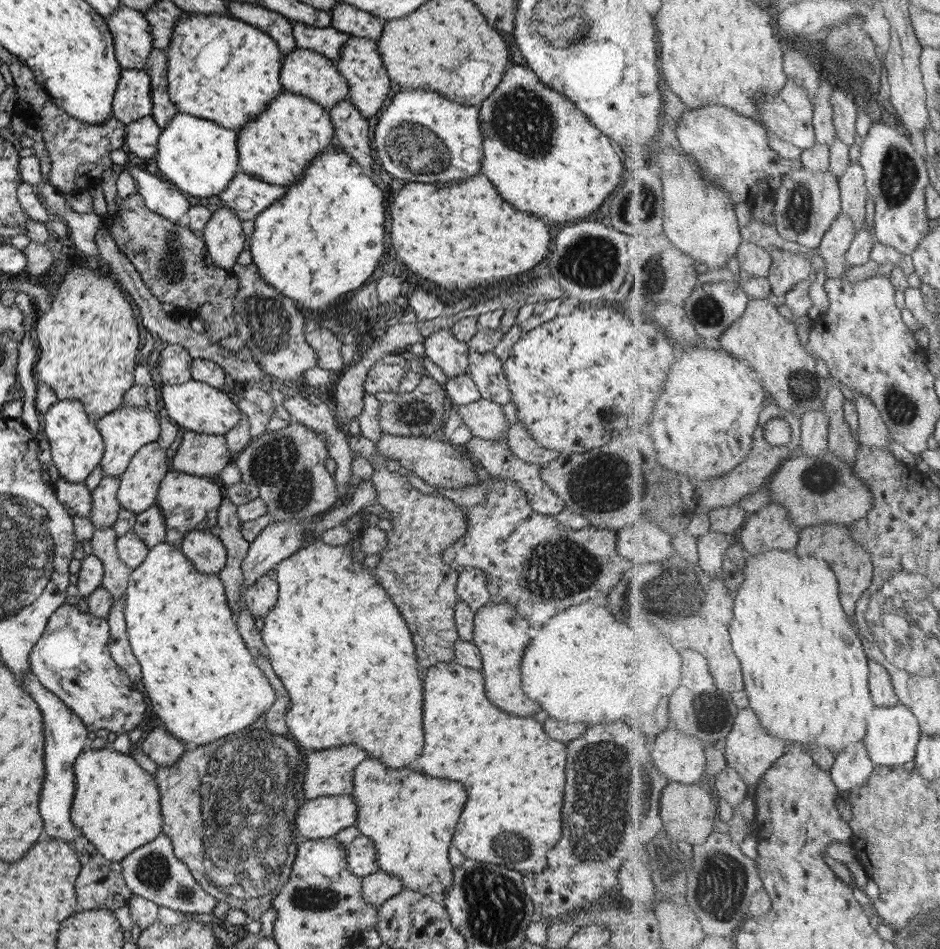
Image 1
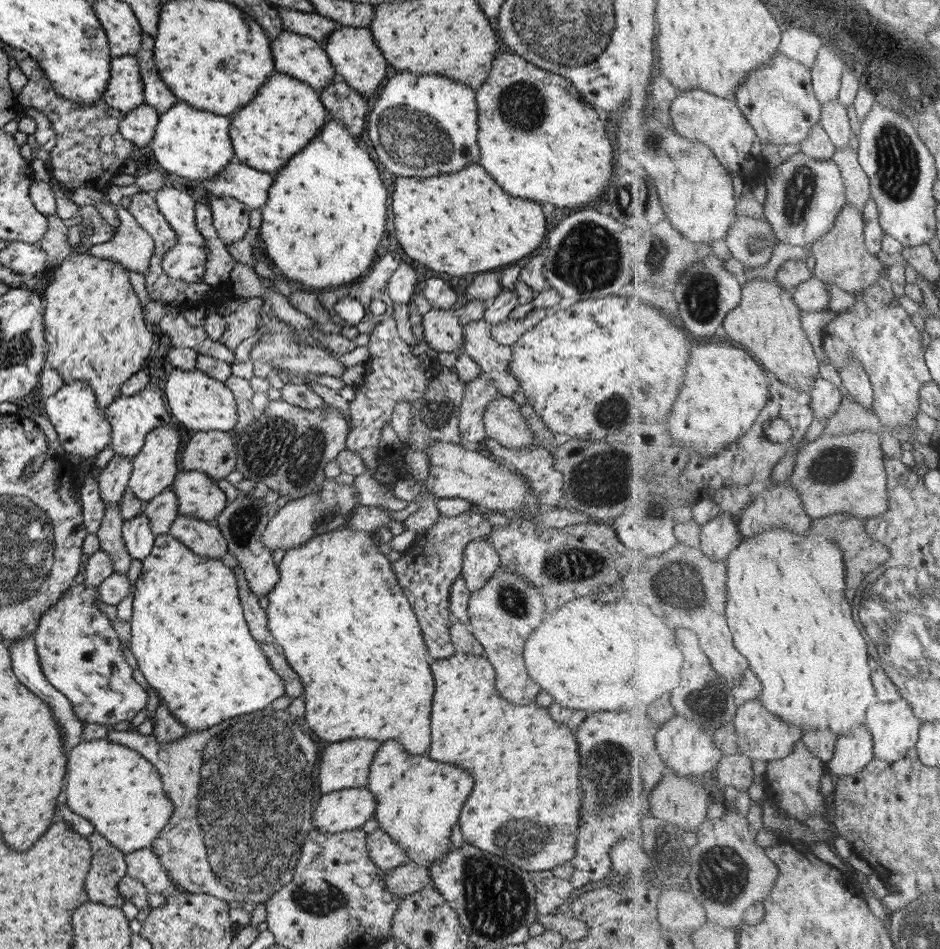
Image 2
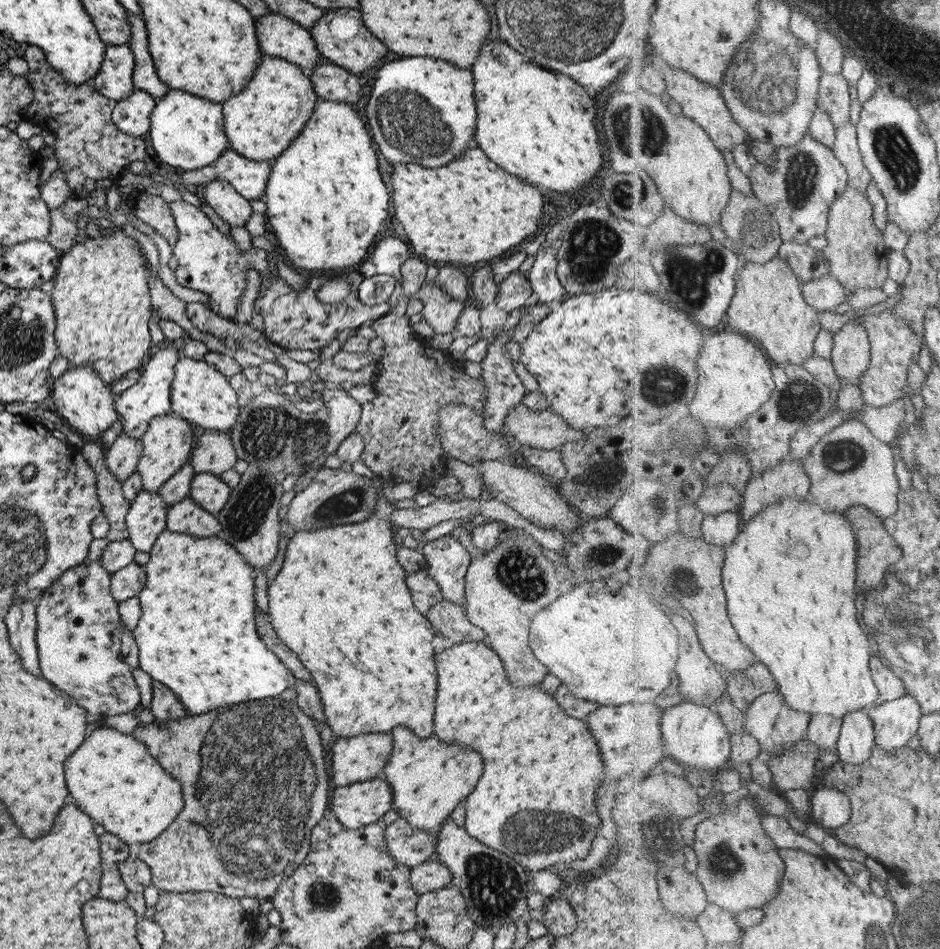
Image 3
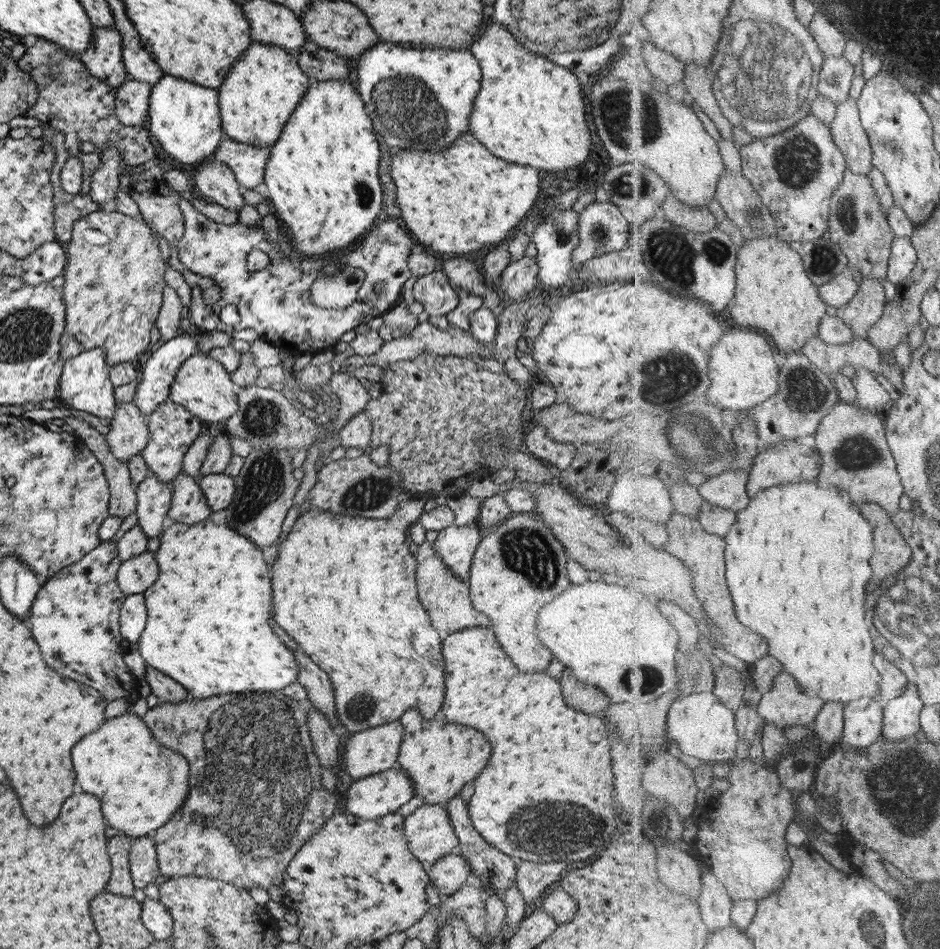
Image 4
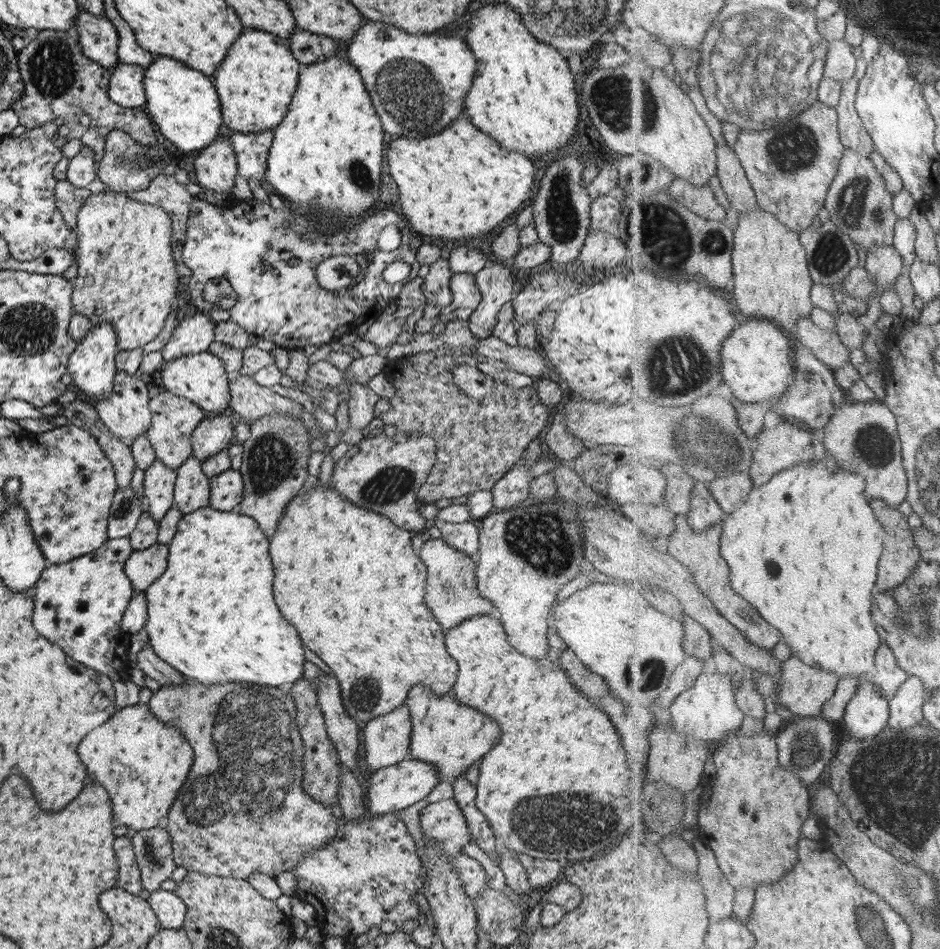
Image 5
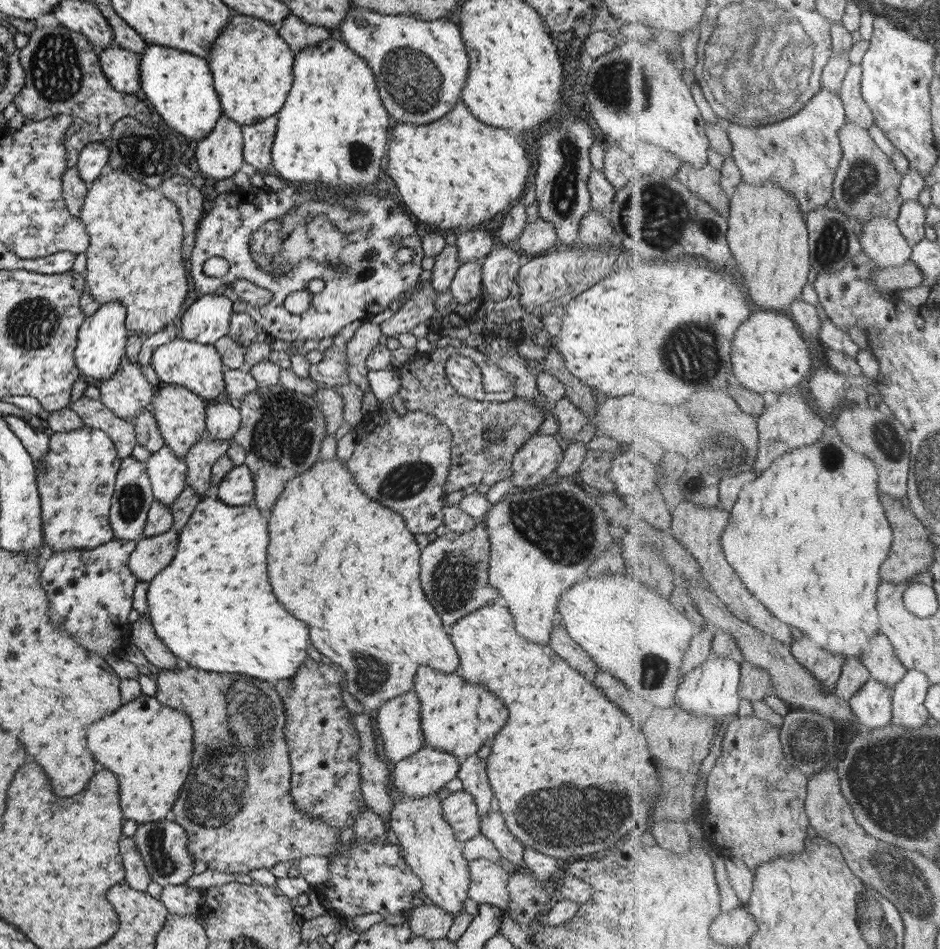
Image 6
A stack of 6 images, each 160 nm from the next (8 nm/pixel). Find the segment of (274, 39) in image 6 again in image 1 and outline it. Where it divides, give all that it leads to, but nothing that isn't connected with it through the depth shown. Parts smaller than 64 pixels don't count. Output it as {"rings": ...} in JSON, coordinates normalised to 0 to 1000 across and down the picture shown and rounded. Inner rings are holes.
{"rings":[[[299,95],[295,101],[291,101],[291,104],[287,105],[287,109],[283,110],[272,125],[262,129],[251,139],[253,177],[254,180],[283,194],[305,197],[310,194],[316,194],[316,190],[320,190],[323,177],[335,163],[340,163],[350,153],[356,152],[355,137],[348,117],[327,102]]]}

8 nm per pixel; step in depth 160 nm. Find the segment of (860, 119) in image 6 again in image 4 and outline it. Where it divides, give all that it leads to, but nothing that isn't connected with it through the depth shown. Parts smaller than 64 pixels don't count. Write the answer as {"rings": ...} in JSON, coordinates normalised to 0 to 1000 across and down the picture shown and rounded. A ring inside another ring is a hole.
{"rings":[[[903,102],[890,113],[889,123],[884,131],[888,150],[900,164],[903,177],[911,182],[923,184],[930,178],[928,152],[917,132],[913,104]]]}

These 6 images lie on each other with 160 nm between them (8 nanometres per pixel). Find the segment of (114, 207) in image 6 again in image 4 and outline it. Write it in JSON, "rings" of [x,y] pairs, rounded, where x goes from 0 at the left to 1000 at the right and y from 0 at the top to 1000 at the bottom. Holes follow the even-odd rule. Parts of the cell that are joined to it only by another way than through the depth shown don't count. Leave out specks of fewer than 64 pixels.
{"rings":[[[105,219],[80,232],[77,236],[74,253],[68,257],[70,279],[68,280],[68,298],[66,303],[66,315],[69,323],[67,352],[81,356],[87,367],[87,371],[97,369],[99,366],[107,366],[111,369],[114,386],[135,380],[139,381],[144,379],[147,373],[154,371],[155,367],[159,367],[161,362],[161,350],[163,349],[163,341],[169,331],[171,312],[173,312],[171,308],[173,308],[173,302],[177,300],[174,294],[174,282],[177,280],[174,279],[174,274],[171,272],[170,259],[167,258],[165,249],[166,244],[150,228],[137,229],[126,222],[112,223],[112,221]]]}

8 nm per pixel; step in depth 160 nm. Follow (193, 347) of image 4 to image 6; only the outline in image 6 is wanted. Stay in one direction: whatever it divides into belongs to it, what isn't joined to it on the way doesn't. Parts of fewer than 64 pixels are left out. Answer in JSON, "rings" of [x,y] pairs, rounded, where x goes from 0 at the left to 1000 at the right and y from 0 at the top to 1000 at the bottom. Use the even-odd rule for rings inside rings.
{"rings":[[[217,310],[193,331],[193,346],[187,352],[195,358],[226,364],[240,353],[245,333],[251,325],[237,311]]]}

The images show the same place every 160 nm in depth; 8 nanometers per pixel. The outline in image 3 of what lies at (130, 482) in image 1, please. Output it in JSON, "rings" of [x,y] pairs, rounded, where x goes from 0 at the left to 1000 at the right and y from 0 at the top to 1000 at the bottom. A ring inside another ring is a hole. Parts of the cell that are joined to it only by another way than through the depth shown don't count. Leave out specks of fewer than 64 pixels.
{"rings":[[[181,434],[161,440],[149,462],[151,477],[144,495],[148,498],[151,515],[167,518],[168,514],[199,487],[206,464],[207,459],[201,451],[201,446],[189,437]]]}

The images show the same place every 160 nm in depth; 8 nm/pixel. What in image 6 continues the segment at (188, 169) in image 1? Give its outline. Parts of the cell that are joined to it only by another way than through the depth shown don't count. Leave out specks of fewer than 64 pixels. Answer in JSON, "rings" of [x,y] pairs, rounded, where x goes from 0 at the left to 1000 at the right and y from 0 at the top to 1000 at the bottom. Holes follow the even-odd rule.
{"rings":[[[155,46],[147,71],[150,102],[159,105],[180,134],[209,150],[221,142],[236,116],[218,62],[186,51]]]}

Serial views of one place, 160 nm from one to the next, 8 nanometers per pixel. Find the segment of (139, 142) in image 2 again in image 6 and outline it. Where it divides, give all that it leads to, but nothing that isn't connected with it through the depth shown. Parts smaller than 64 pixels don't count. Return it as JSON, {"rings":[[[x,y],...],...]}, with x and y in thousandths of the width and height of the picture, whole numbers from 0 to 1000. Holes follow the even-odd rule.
{"rings":[[[119,44],[103,58],[107,74],[121,96],[150,101],[147,71],[149,57],[127,51]]]}

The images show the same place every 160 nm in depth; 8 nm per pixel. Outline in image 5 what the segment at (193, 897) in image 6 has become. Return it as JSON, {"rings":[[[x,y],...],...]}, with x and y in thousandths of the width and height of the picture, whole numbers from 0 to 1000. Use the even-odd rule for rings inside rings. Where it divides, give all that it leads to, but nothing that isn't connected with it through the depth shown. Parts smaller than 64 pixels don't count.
{"rings":[[[171,937],[165,938],[161,940],[155,949],[161,956],[161,961],[165,963],[171,979],[188,980],[193,978],[195,968],[197,968],[198,957],[195,955],[193,947],[189,947],[184,940],[177,940]]]}

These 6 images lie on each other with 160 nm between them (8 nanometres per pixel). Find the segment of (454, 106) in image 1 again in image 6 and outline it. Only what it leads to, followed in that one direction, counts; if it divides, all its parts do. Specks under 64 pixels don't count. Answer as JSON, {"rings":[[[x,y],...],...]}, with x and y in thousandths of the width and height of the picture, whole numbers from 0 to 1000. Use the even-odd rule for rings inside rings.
{"rings":[[[372,8],[360,25],[363,43],[395,73],[400,96],[416,130],[454,131],[469,124],[489,104],[499,72],[488,32],[482,23],[446,21],[441,17],[405,17]]]}

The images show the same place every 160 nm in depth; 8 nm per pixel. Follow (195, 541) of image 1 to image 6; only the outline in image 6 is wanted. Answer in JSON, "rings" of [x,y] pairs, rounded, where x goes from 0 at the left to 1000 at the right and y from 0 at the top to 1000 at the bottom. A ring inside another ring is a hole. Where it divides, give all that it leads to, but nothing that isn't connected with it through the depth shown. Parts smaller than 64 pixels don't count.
{"rings":[[[216,459],[212,466],[207,466],[201,472],[199,479],[195,482],[198,495],[198,512],[207,516],[213,527],[222,523],[227,514],[223,512],[223,495],[230,483],[239,479],[246,464],[231,464]]]}

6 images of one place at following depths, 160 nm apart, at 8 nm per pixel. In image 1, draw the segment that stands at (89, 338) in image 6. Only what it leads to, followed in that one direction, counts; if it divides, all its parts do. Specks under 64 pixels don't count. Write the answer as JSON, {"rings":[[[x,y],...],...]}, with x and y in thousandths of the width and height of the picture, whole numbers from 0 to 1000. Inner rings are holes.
{"rings":[[[62,421],[43,438],[47,459],[52,468],[56,494],[54,503],[67,505],[76,510],[87,509],[90,503],[104,490],[110,478],[110,464],[103,450],[98,446],[84,421]]]}

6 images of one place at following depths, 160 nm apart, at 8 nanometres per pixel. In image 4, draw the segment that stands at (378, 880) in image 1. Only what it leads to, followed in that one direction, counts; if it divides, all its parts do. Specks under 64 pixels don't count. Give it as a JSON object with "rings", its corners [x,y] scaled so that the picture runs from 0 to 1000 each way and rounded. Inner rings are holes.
{"rings":[[[484,899],[467,904],[456,913],[452,911],[451,918],[454,929],[469,945],[486,941],[495,934],[495,927],[501,921],[499,910]]]}

